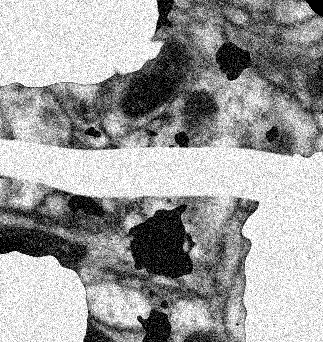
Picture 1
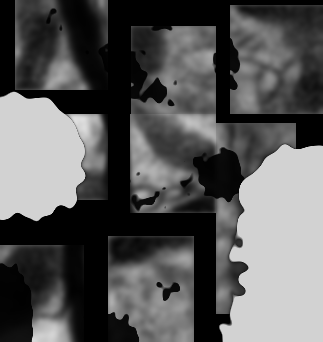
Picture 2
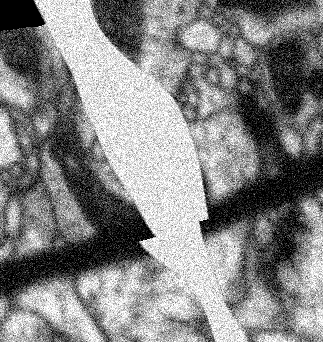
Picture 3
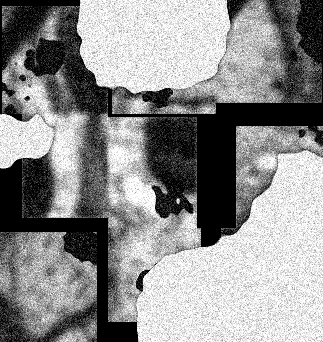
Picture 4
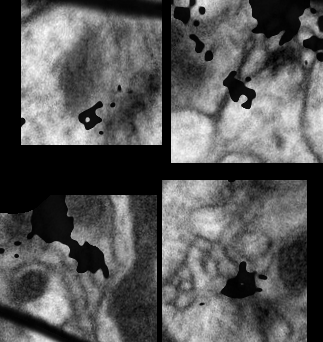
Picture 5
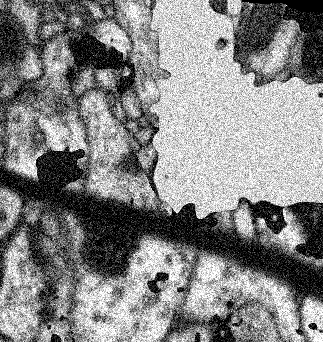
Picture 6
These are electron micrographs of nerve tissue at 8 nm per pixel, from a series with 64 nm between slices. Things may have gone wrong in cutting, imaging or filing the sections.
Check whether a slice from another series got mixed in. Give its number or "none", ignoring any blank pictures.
4

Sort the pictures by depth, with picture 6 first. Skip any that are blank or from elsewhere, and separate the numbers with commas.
6, 5, 3, 2, 1

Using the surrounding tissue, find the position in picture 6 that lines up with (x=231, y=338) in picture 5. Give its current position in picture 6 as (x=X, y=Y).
(x=66, y=130)

